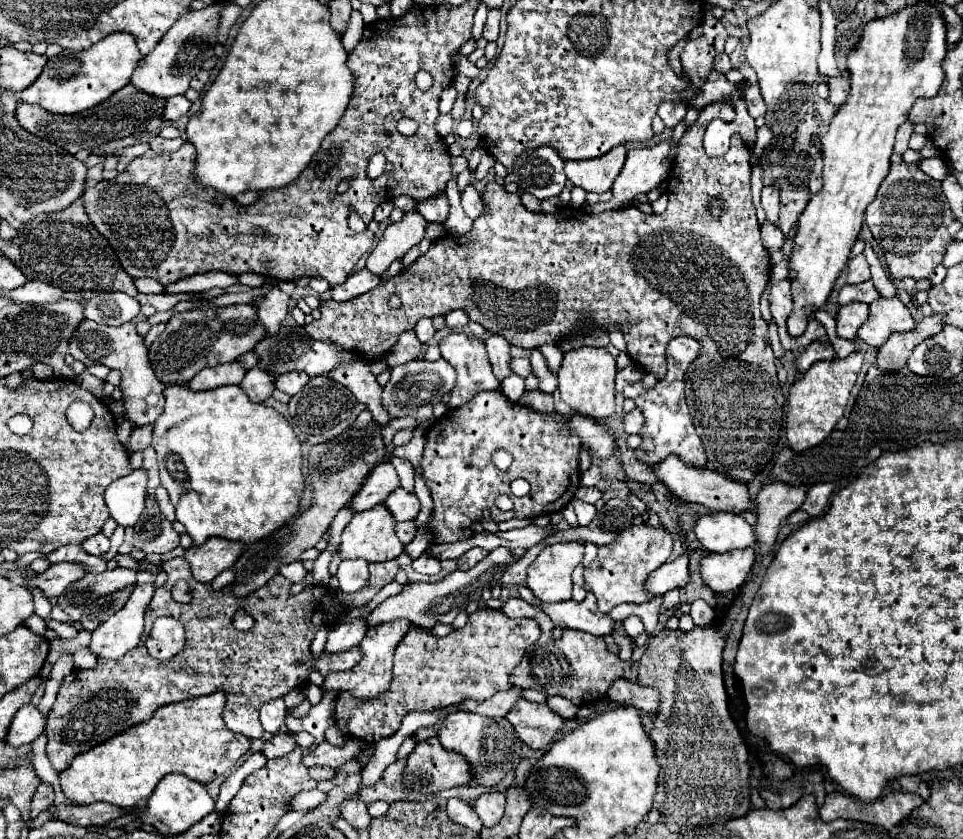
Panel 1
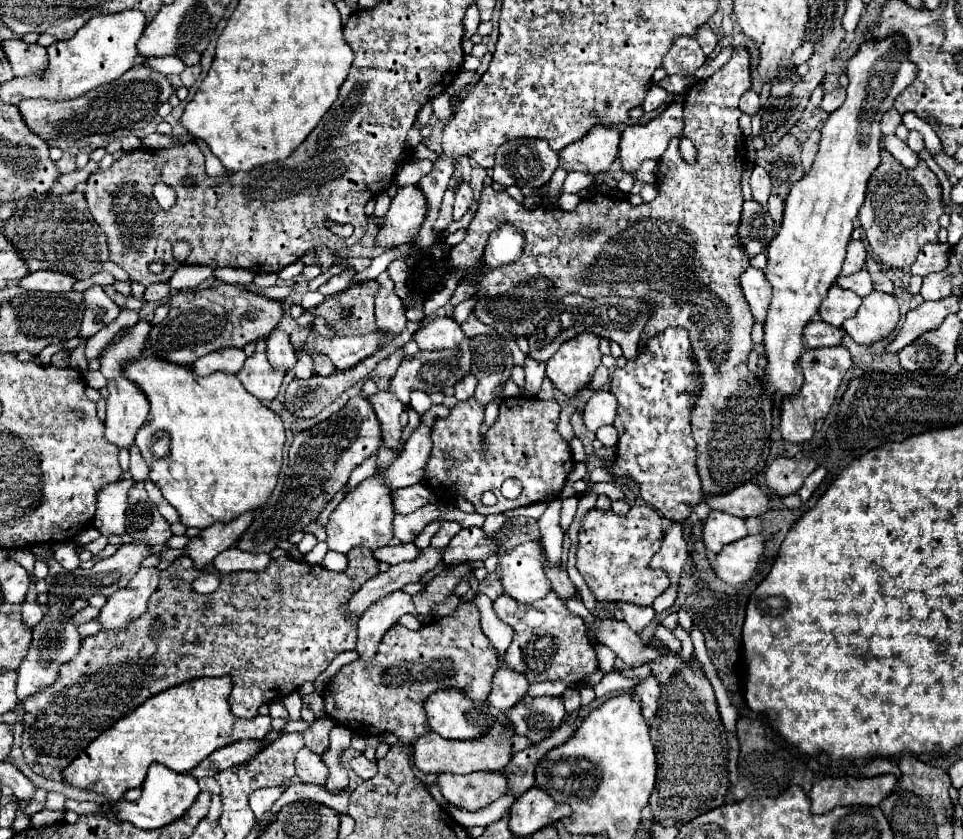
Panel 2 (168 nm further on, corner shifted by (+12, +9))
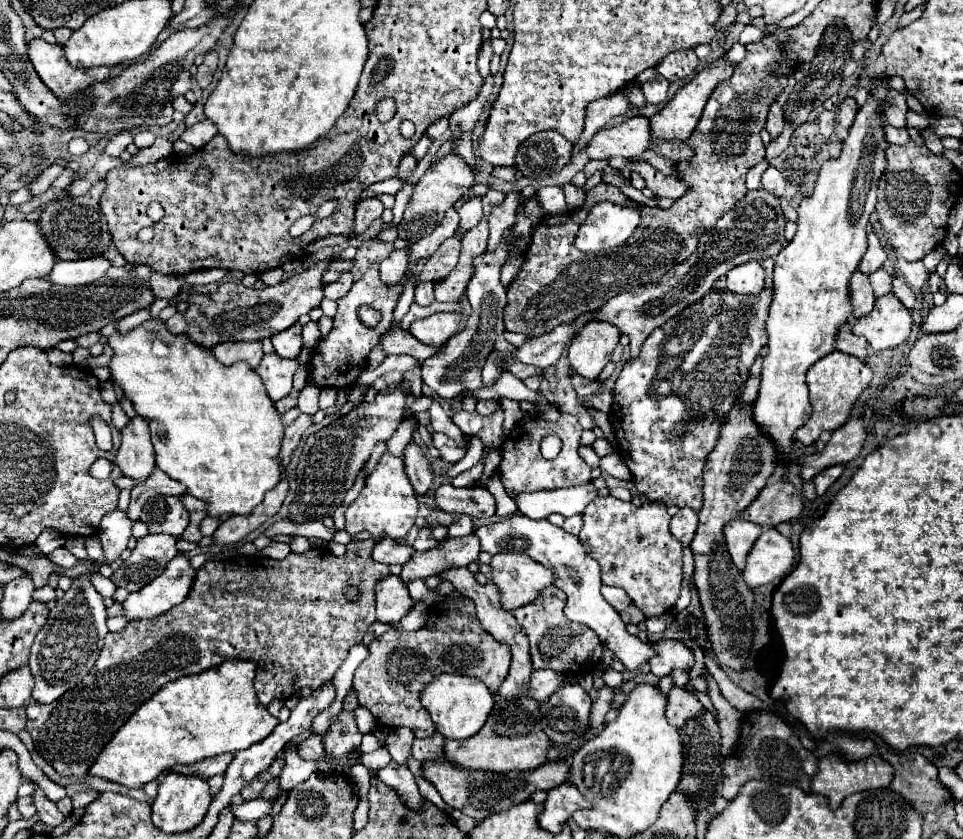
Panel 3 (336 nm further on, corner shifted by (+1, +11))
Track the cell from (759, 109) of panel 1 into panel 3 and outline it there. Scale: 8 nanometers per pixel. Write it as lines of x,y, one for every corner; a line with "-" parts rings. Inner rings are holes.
775,101
775,103
771,105
771,109
769,109
769,117
767,117
765,129
769,131
769,135
771,135
773,139
777,139
779,133
783,131
783,123
785,123
785,119
783,119
783,109
781,109
781,105

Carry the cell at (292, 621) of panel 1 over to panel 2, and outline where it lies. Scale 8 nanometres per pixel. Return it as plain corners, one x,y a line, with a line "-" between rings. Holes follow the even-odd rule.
356,547
348,555
348,569
344,573
332,573
322,565
310,565
296,559
272,559
266,571
234,571
222,575
214,565
202,571
192,569
188,555
180,555
174,563
160,573
160,587
152,593
148,601
148,611
140,615
126,631
100,631
98,635
86,637
80,651
72,663
60,667
56,683
40,695
30,695
24,701
24,733
22,751
28,767
46,777
62,779
62,769
80,755
90,741
94,741
102,731
112,727
118,719
134,711
146,699
198,677
232,677
234,691
230,697
230,711
234,717
252,719
258,715
262,703
272,703
284,699
288,693
300,689
304,681
314,681
336,655
356,649
356,625
348,621
346,603
350,595
360,589
370,577
380,573
378,559
366,547
-
202,573
216,573
220,587
216,593
200,595
188,583
-
170,579
180,579
180,585
172,585
-
160,617
164,621
164,633
158,639
150,639
150,621
-
236,693
236,699
234,699

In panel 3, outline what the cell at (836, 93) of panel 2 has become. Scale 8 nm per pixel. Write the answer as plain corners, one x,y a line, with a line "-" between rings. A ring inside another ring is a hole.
847,97
843,103
841,103
841,107
839,107
839,123
845,127
845,129
849,129
851,125
853,125
853,121
855,121
855,115
857,115
857,103
855,103
855,99
853,97

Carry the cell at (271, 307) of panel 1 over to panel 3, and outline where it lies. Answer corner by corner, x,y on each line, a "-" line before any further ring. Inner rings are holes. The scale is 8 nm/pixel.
303,349
299,359
283,359
277,353
265,355
259,367
255,369
257,375
263,379
263,385
273,401
283,399
293,389
293,373
299,365
307,365
311,361
311,351

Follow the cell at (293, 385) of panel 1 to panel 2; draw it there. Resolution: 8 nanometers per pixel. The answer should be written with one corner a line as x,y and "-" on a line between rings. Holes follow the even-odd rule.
274,329
268,335
268,361
276,369
286,367
286,371
296,365
296,351
294,351
294,347
290,343
288,333

